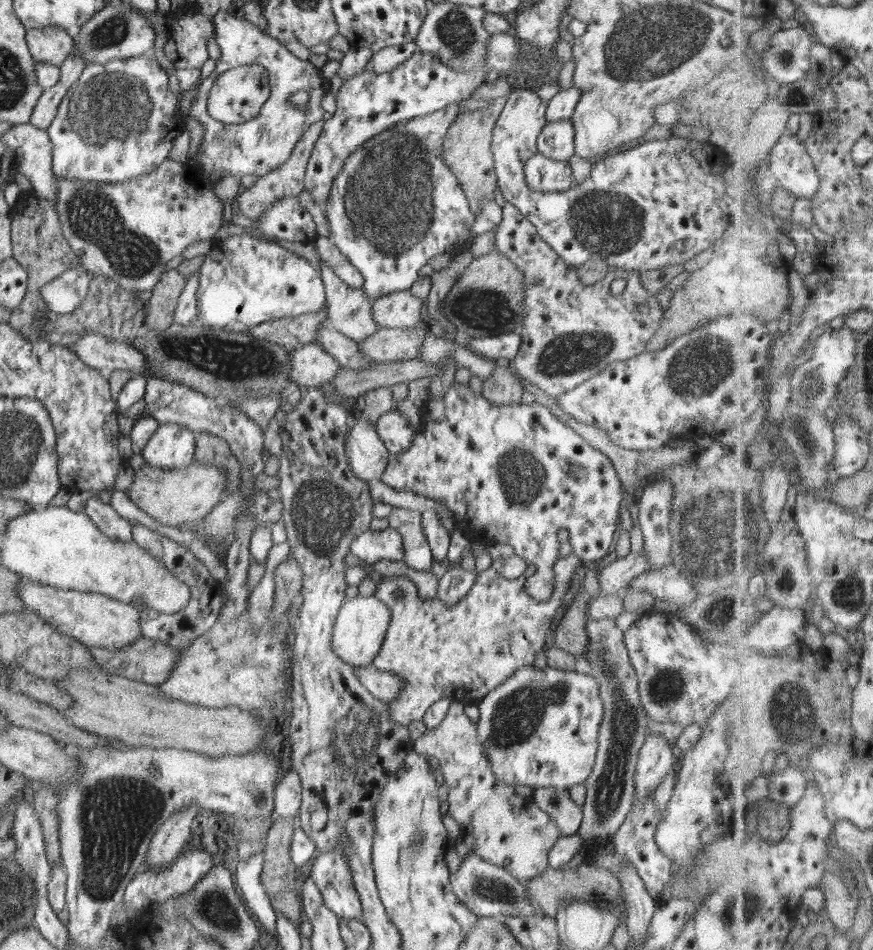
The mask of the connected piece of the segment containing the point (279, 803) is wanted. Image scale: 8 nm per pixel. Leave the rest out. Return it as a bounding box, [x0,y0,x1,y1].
[274,769,302,820]

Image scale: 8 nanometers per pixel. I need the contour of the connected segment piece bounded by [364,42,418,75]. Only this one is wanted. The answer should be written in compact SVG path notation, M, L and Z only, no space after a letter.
M410 42L399 46L388 46L376 51L366 64L364 73L388 74L398 66L402 66L404 62L408 62L408 58L412 58L412 54L416 54L416 50L418 50L416 44Z

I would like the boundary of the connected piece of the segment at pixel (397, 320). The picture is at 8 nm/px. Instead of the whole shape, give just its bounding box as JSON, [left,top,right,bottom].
[372,289,423,329]

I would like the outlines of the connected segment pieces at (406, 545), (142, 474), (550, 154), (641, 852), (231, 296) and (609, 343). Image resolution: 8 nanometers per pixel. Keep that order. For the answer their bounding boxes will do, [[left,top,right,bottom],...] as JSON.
[[388,507,435,571],[129,461,227,527],[537,119,574,161],[613,792,673,899],[197,234,327,333],[495,200,663,398]]

